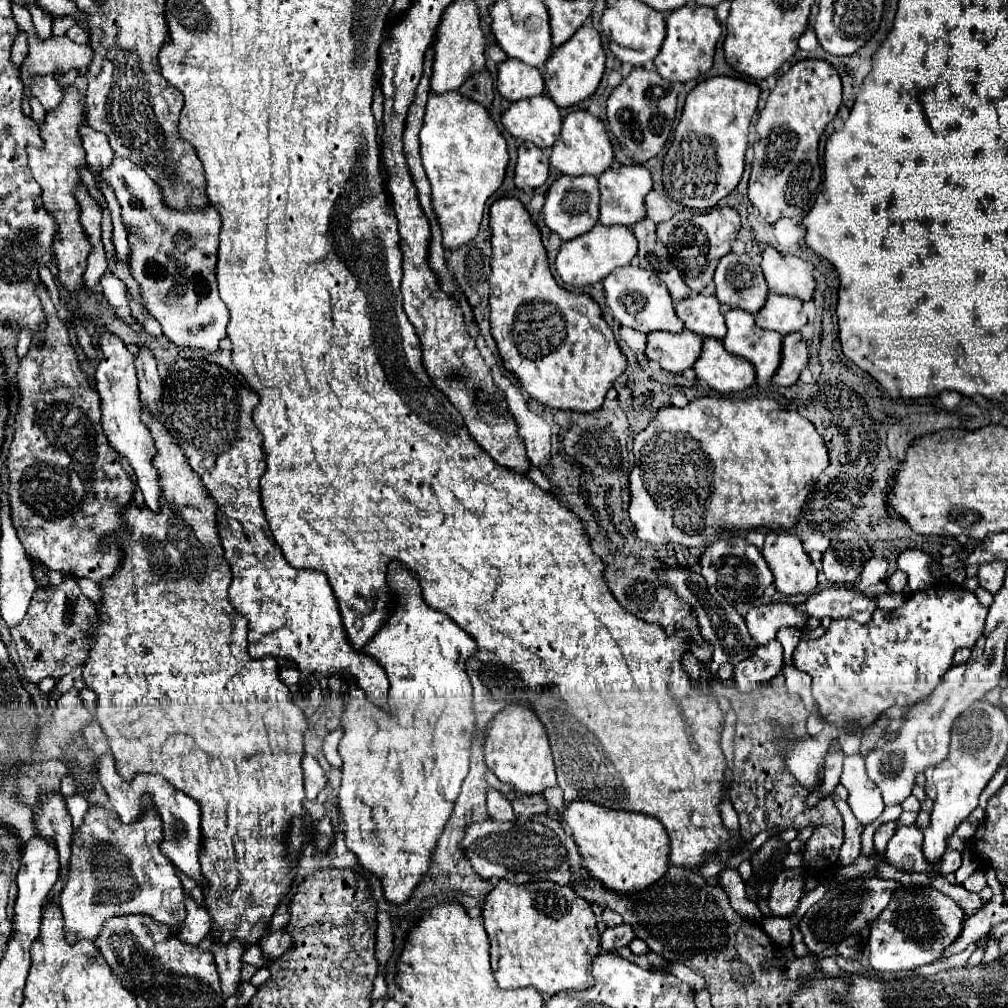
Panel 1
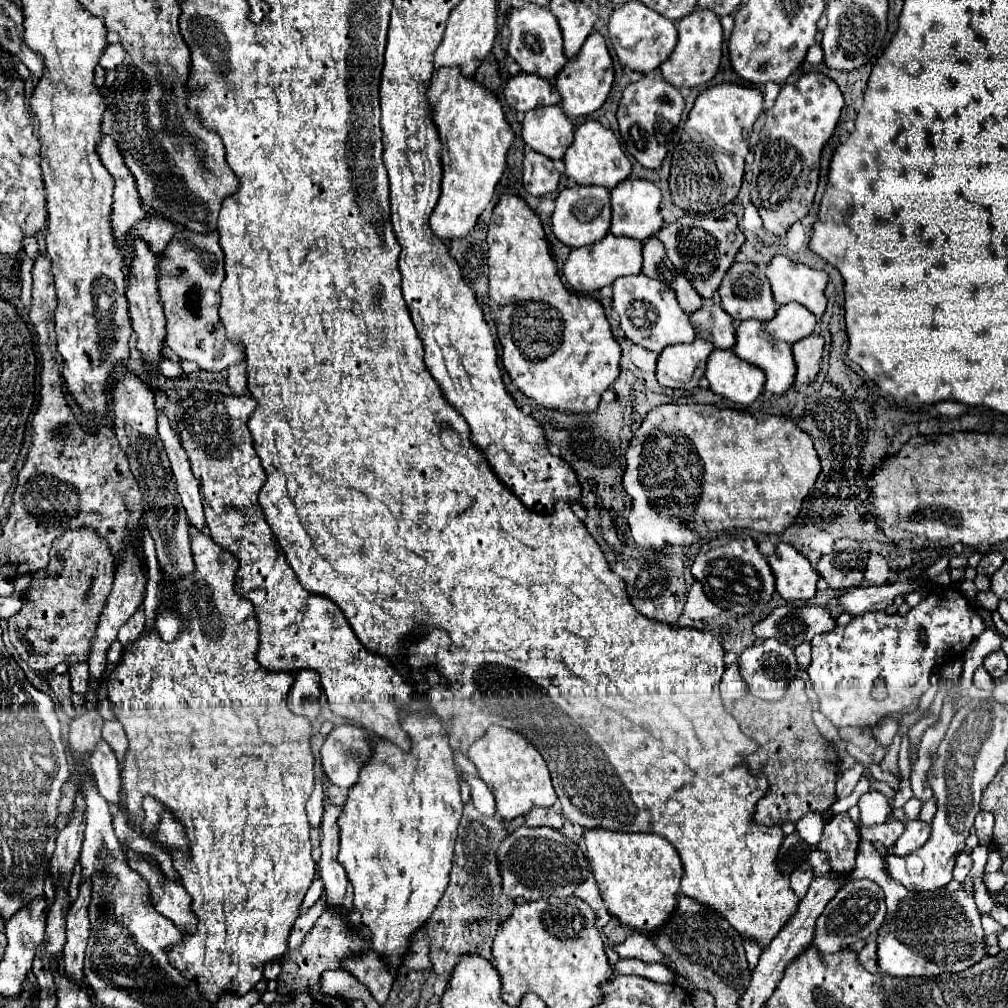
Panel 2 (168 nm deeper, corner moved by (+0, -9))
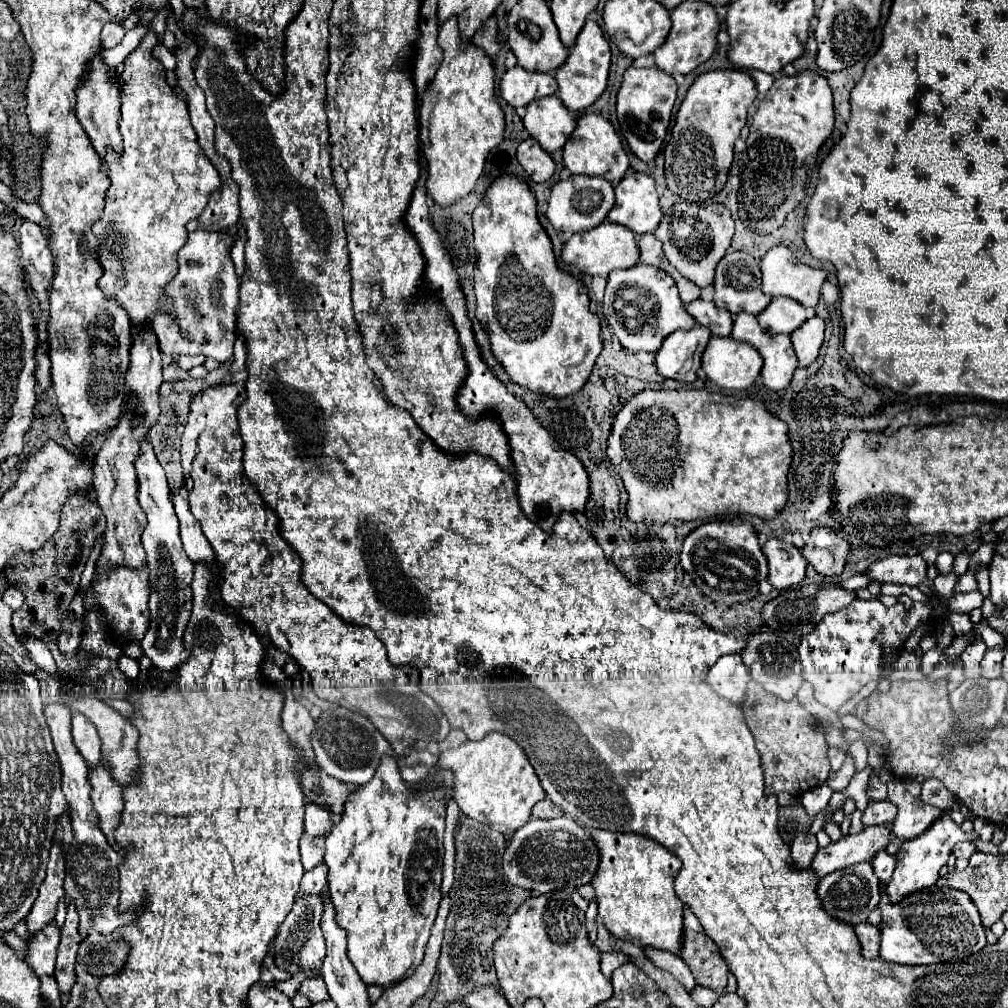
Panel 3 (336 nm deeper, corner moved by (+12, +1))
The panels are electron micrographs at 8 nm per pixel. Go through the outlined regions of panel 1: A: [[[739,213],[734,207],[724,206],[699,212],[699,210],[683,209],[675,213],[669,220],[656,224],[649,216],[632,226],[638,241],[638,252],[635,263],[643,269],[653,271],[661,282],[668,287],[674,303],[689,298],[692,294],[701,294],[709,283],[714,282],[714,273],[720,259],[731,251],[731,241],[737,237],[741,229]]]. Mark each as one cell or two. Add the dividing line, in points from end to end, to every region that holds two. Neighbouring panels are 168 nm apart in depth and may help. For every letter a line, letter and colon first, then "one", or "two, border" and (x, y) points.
A: two, border (656, 224), (655, 233), (658, 240), (667, 249), (672, 263), (692, 293)

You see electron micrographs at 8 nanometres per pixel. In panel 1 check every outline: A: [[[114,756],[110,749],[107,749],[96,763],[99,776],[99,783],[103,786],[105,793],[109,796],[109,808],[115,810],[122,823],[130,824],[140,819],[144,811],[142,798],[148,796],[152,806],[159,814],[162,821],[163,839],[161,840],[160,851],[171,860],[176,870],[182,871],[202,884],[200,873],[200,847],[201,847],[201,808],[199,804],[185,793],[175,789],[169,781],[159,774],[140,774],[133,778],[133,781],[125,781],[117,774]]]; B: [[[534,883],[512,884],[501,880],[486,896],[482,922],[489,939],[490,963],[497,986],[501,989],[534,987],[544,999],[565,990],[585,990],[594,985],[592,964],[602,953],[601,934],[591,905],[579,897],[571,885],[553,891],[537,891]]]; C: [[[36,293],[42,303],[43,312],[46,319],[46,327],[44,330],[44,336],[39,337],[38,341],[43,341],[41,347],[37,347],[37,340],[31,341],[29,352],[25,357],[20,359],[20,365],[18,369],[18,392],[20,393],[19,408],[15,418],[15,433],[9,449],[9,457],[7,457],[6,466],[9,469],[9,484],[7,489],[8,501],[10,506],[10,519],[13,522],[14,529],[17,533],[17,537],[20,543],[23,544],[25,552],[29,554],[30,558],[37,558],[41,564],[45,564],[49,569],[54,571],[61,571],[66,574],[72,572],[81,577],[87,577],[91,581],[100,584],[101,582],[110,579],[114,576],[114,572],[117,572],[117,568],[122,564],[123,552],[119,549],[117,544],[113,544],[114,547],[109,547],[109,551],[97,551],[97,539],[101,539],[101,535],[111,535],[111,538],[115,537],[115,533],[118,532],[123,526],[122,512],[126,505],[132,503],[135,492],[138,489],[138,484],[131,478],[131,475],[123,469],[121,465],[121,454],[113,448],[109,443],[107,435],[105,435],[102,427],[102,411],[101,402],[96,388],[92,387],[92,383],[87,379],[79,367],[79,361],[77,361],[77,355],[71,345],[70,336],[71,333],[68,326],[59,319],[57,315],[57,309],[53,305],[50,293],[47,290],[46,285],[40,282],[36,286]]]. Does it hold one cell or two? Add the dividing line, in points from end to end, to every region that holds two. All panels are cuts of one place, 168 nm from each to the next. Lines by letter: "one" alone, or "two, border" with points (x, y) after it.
A: one
B: one
C: one

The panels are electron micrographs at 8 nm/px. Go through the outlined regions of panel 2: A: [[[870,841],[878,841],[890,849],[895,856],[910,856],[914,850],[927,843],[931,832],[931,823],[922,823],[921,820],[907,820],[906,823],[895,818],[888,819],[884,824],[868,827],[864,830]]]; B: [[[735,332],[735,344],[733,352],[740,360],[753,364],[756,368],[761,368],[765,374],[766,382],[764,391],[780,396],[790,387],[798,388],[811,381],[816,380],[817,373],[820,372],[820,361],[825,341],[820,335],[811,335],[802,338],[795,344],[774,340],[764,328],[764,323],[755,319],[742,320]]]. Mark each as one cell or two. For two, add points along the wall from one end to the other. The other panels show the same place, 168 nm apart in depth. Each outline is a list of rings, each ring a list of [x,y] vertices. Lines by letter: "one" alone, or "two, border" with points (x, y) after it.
A: two, border (904, 823), (903, 830), (890, 850)
B: two, border (792, 345), (791, 352), (795, 365), (792, 386)

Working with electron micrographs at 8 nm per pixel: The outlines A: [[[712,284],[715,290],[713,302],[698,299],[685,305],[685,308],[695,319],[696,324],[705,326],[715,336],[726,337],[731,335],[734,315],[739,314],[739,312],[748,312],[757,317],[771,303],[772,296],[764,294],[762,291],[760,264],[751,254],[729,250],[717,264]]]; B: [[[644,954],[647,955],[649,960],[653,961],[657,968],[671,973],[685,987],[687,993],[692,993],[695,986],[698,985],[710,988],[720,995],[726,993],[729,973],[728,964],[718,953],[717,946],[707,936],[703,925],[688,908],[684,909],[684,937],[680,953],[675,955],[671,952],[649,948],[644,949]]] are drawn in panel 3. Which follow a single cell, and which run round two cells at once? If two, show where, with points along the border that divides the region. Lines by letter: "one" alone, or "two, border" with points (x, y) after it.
A: two, border (713, 301), (718, 307), (727, 309), (733, 315)
B: two, border (678, 954), (692, 973), (697, 985)

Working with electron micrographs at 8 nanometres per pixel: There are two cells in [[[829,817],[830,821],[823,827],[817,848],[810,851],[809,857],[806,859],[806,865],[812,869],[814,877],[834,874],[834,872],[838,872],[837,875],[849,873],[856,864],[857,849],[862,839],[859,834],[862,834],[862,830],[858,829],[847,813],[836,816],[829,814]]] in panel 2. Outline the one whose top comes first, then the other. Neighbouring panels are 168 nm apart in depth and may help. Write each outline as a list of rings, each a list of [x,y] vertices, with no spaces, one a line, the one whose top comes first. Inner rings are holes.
[[[847,813],[836,816],[829,814],[829,817],[830,821],[823,827],[816,849],[827,854],[831,873],[849,873],[856,864],[862,830],[858,829]]]
[[[819,849],[810,851],[809,857],[806,859],[806,865],[812,869],[814,877],[831,874],[828,856],[825,852],[820,852]]]

